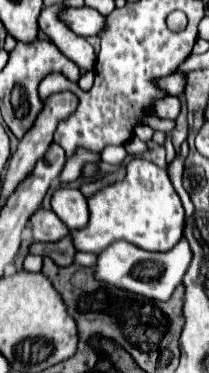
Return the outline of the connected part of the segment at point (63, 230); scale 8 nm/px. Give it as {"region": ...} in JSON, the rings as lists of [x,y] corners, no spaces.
{"region":[[[37,210],[29,220],[29,226],[37,242],[57,242],[69,234],[69,228],[53,210]]]}

